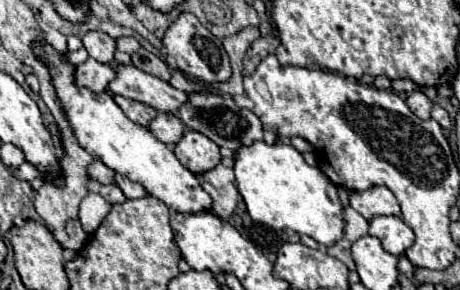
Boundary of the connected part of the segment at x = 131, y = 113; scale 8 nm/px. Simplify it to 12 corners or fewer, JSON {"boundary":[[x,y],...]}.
{"boundary":[[121,96],[115,102],[129,120],[141,126],[157,116],[157,112],[141,102]]}

